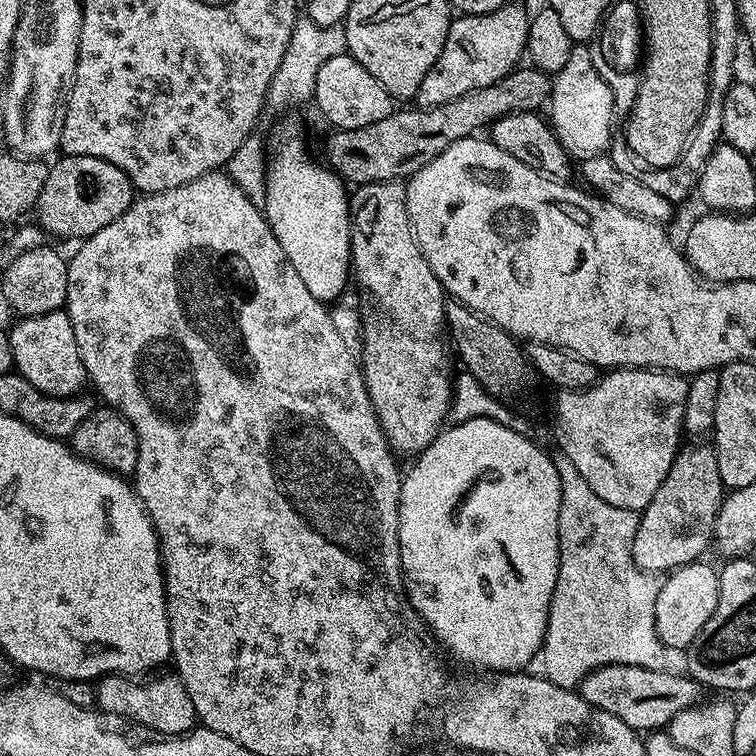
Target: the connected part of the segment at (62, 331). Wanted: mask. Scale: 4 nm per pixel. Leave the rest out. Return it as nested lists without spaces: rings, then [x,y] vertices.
[[[67,311],[47,312],[41,316],[26,316],[15,321],[13,328],[7,329],[10,338],[10,350],[15,371],[30,382],[39,392],[45,392],[51,396],[75,396],[86,384],[88,375],[82,362],[82,354],[78,350],[78,338],[74,338],[74,326],[70,326],[70,318]]]

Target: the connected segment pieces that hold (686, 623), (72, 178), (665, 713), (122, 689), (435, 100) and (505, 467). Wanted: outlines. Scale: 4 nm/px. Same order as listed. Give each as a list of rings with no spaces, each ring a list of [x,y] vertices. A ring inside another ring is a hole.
[[[704,563],[683,564],[667,573],[666,579],[660,585],[658,602],[654,606],[654,622],[658,638],[663,642],[665,649],[687,649],[688,645],[694,642],[694,638],[698,638],[702,626],[710,622],[714,606],[718,606],[720,573],[715,567],[712,569]]]
[[[61,155],[60,161],[49,167],[46,174],[46,186],[42,186],[42,194],[38,198],[34,209],[35,219],[49,237],[52,236],[80,236],[87,238],[93,236],[102,226],[110,226],[114,218],[126,214],[128,207],[134,199],[134,189],[130,178],[118,166],[106,162],[102,158],[90,158],[89,156]]]
[[[611,664],[602,666],[590,674],[578,686],[582,699],[590,702],[590,706],[598,706],[598,710],[606,710],[606,714],[614,714],[626,726],[635,728],[641,734],[653,730],[667,729],[674,714],[682,714],[682,710],[693,708],[701,703],[702,685],[687,674],[679,676],[669,670],[646,670],[642,666],[626,666]]]
[[[119,674],[105,676],[95,685],[96,700],[101,712],[109,716],[118,716],[125,722],[133,720],[144,728],[149,728],[149,733],[159,734],[161,737],[183,736],[197,727],[194,702],[190,702],[190,694],[186,694],[186,686],[182,686],[179,676],[169,674],[160,676],[157,680],[148,680],[145,684],[136,684],[135,679]]]
[[[505,2],[498,10],[481,16],[457,15],[448,28],[440,60],[430,66],[430,74],[426,74],[422,86],[418,86],[415,103],[421,108],[442,106],[468,92],[497,84],[503,76],[510,75],[528,47],[529,19],[529,9],[512,2]]]
[[[474,418],[470,422],[452,424],[445,427],[440,435],[434,438],[434,442],[430,442],[430,446],[415,457],[416,465],[409,472],[407,469],[400,486],[398,538],[404,575],[404,593],[408,595],[408,603],[420,615],[429,633],[435,637],[439,647],[449,657],[452,655],[458,663],[469,664],[472,670],[483,670],[488,674],[519,672],[527,669],[529,667],[527,664],[535,656],[537,659],[538,653],[544,646],[550,602],[554,598],[554,586],[558,582],[560,565],[558,510],[562,502],[562,486],[555,459],[551,455],[548,457],[530,437],[531,435],[523,432],[510,430],[490,418]]]

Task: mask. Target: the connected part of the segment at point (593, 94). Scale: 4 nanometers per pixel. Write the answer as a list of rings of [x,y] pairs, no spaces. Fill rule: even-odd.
[[[584,42],[575,43],[569,61],[562,70],[555,73],[552,95],[549,96],[548,113],[553,131],[560,144],[573,159],[592,160],[603,155],[611,144],[612,130],[606,125],[615,119],[613,92],[610,83],[601,78],[600,71],[594,68],[591,60],[591,47]]]

